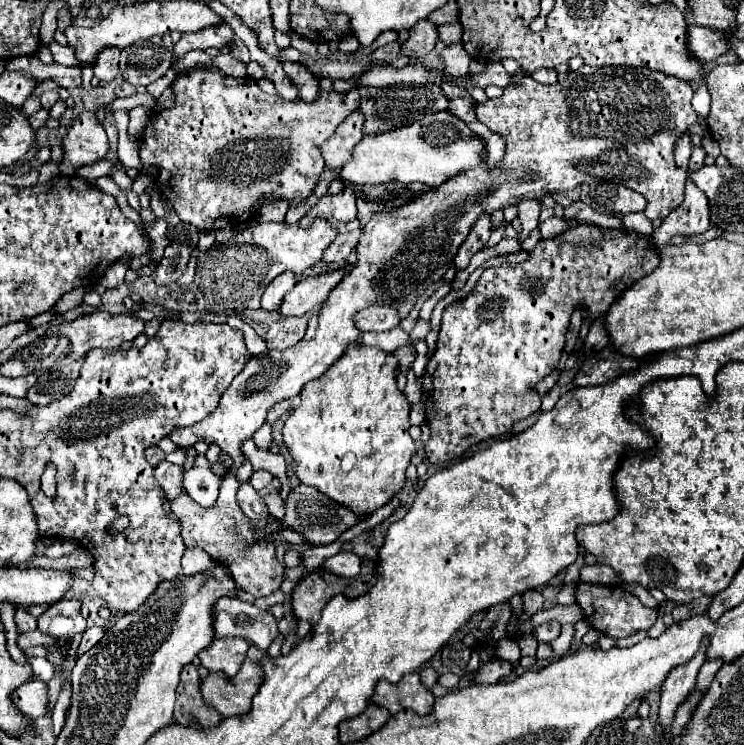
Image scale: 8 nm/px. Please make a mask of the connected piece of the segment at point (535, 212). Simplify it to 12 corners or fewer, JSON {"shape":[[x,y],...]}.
{"shape":[[525,199],[517,205],[525,239],[539,225],[541,203]]}

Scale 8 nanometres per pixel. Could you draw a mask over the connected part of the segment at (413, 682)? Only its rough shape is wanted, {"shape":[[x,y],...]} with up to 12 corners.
{"shape":[[419,673],[401,683],[379,681],[371,703],[391,715],[411,709],[427,715],[433,693],[421,685]]}

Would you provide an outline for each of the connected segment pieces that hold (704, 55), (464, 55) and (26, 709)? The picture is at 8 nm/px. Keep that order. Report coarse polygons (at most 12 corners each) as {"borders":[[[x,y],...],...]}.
{"borders":[[[689,25],[689,51],[709,63],[727,51],[723,35]],[[462,43],[441,51],[443,73],[461,77],[472,61]],[[33,679],[13,701],[29,719],[45,717],[51,703],[47,683]]]}

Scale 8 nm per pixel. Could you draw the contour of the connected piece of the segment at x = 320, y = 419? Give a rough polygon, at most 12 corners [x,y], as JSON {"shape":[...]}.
{"shape":[[349,347],[283,427],[301,483],[357,515],[417,453],[397,357]]}

